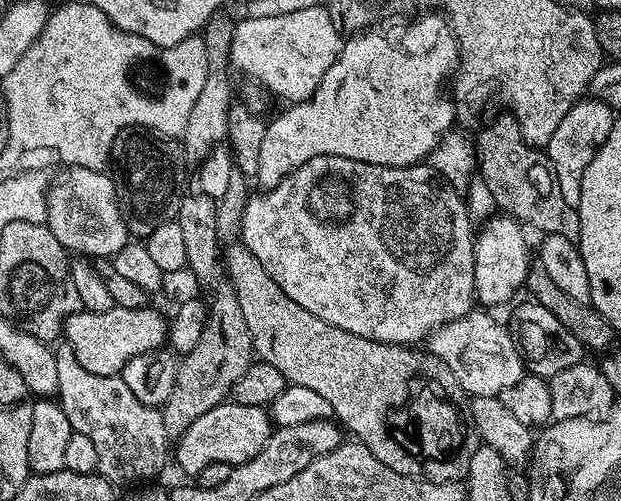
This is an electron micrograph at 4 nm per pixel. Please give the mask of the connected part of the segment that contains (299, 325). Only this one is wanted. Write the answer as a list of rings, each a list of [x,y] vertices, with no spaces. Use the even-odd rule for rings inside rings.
[[[248,245],[233,246],[229,251],[227,249],[223,254],[223,266],[229,272],[228,281],[237,292],[237,299],[243,308],[243,318],[247,320],[247,328],[251,328],[251,336],[253,337],[253,348],[256,357],[260,361],[274,365],[283,372],[289,384],[302,386],[303,388],[311,388],[311,392],[315,392],[318,396],[323,396],[323,400],[327,400],[327,404],[331,404],[333,409],[333,418],[341,423],[347,430],[348,428],[365,441],[365,446],[378,459],[380,465],[391,468],[395,472],[404,474],[407,478],[416,478],[427,482],[451,482],[454,484],[468,479],[469,465],[471,464],[471,456],[477,451],[479,445],[479,437],[475,426],[473,425],[470,415],[463,412],[457,407],[457,402],[453,399],[452,390],[455,390],[454,383],[441,379],[442,367],[436,363],[427,364],[425,358],[421,354],[416,354],[416,349],[409,346],[392,346],[389,342],[376,342],[375,340],[367,340],[363,336],[355,336],[351,332],[347,332],[343,328],[335,328],[331,324],[327,324],[327,320],[319,320],[319,316],[315,316],[311,312],[307,312],[307,308],[299,308],[299,304],[295,304],[295,300],[291,300],[291,296],[287,296],[287,292],[283,292],[283,288],[279,288],[279,284],[275,284],[275,280],[263,268],[263,264],[249,251]]]

